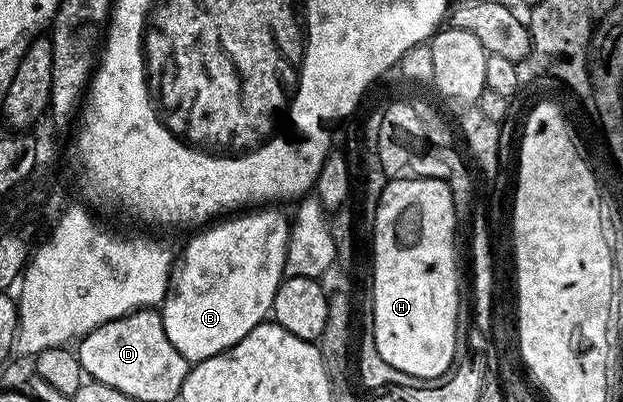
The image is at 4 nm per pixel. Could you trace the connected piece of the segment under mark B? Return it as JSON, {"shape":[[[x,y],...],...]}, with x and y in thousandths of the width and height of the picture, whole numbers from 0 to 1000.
{"shape":[[[411,515],[403,525],[385,525],[377,535],[366,535],[358,545],[342,547],[339,555],[326,562],[319,575],[310,577],[307,582],[310,590],[297,604],[295,622],[286,629],[286,637],[281,642],[270,701],[270,731],[263,739],[263,754],[255,761],[254,776],[260,803],[266,813],[266,843],[273,843],[273,853],[279,853],[279,863],[302,900],[329,898],[356,873],[363,873],[369,863],[376,863],[376,853],[382,853],[395,833],[401,833],[401,823],[408,823],[408,813],[425,806],[427,791],[435,781],[440,734],[446,724],[449,701],[457,692],[456,657],[462,634],[461,604],[465,567],[464,542],[456,542],[443,520],[448,517]]]}

